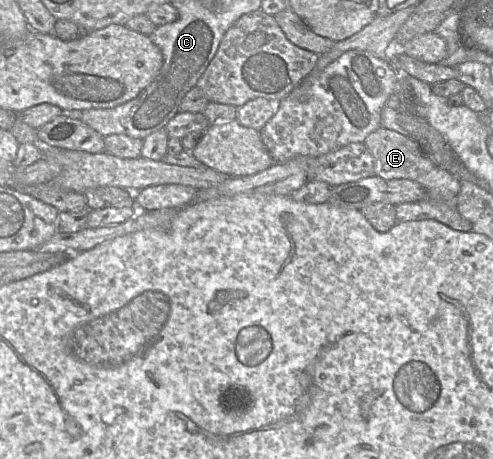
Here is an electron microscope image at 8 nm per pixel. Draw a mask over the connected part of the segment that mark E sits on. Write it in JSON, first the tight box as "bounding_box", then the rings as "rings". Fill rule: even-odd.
{"bounding_box":[364,127,472,231],"rings":[[[379,127],[366,137],[364,143],[375,159],[376,176],[387,180],[409,179],[419,183],[426,191],[427,197],[423,200],[396,205],[397,222],[434,219],[455,230],[472,231],[472,224],[463,218],[457,209],[460,190],[459,178],[450,171],[435,165],[425,154],[420,144],[411,136]]]}

